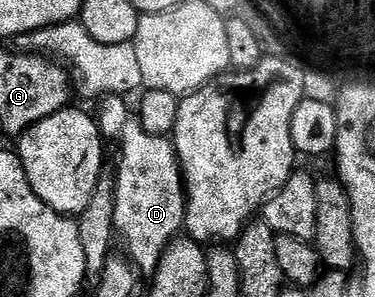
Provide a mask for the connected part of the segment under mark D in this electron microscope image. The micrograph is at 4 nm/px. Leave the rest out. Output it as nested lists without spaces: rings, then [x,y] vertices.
[[[120,95],[102,98],[101,112],[96,112],[95,118],[102,136],[106,140],[114,139],[121,150],[121,160],[115,170],[116,234],[125,242],[124,250],[138,272],[152,273],[157,270],[165,250],[184,232],[185,177],[172,138],[147,133],[137,119],[136,110],[125,103],[128,102]]]

